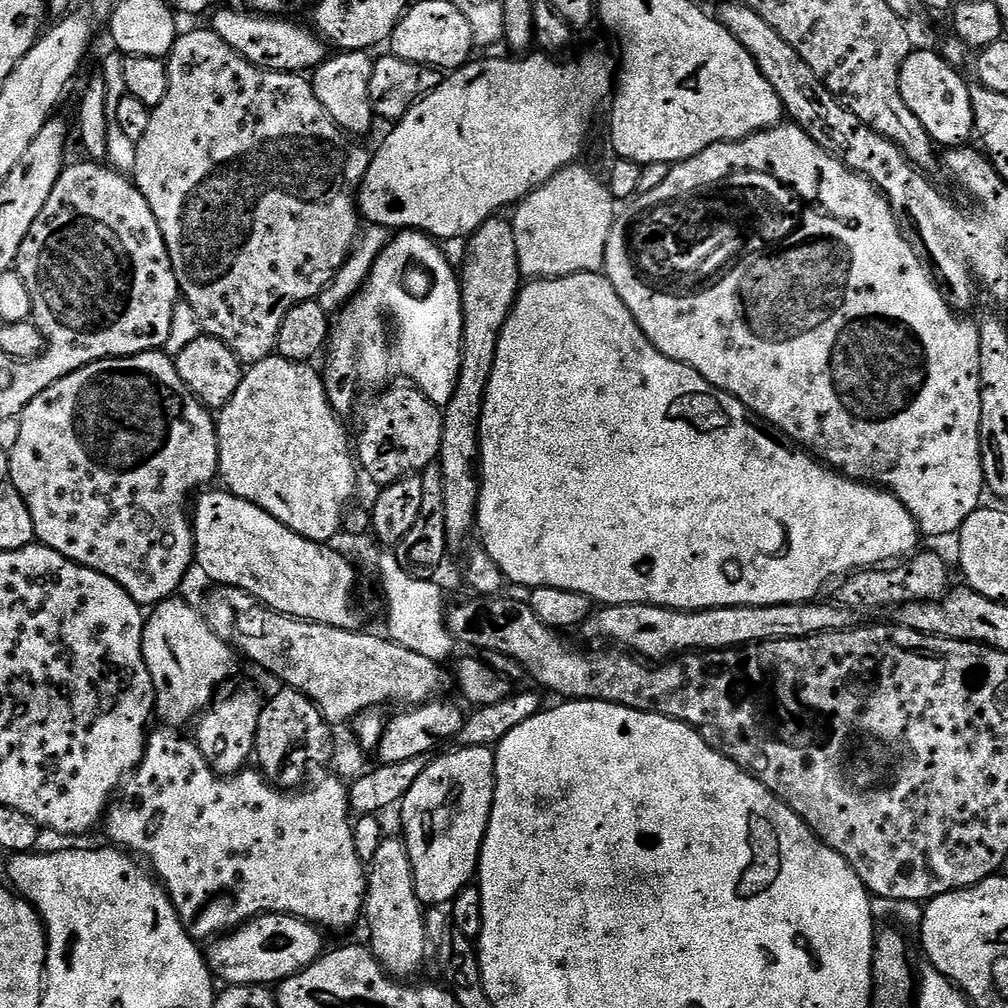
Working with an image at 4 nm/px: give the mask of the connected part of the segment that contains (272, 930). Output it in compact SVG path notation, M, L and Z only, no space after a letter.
M266 912L247 920L239 928L213 939L207 949L206 959L213 977L220 976L225 985L259 984L276 986L281 980L296 976L320 959L325 951L325 933L317 925L300 920L297 916L285 916L283 912Z

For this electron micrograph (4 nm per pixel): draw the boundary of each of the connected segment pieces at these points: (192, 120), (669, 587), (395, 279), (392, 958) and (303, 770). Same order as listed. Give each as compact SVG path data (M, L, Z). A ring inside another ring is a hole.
M211 27L196 28L193 32L181 31L167 54L166 63L166 98L162 98L162 102L158 102L158 106L152 109L150 126L146 134L142 134L142 138L136 141L136 165L132 168L131 175L142 198L146 198L146 202L150 202L150 210L154 210L154 218L162 230L174 274L180 283L183 303L194 306L201 333L218 338L226 346L230 346L230 350L234 350L240 361L251 366L276 352L278 330L282 330L282 318L286 318L289 310L298 306L298 302L317 299L321 295L319 292L335 281L338 270L351 256L352 248L362 231L358 193L368 169L370 152L356 144L348 144L349 137L344 129L332 121L322 102L318 102L311 79L294 72L262 70L246 62L246 58L226 46L226 42L222 42L222 38L218 38Z
M579 272L569 276L559 276L553 280L534 280L525 283L521 287L520 295L516 298L511 314L506 318L504 329L500 331L498 338L498 354L494 358L494 374L490 374L490 386L486 386L486 398L484 409L480 419L480 501L476 511L476 528L482 539L482 547L498 562L505 581L521 584L525 590L541 588L542 586L554 586L558 590L574 590L578 594L590 597L593 602L600 606L609 604L653 604L659 608L677 608L680 612L697 612L703 608L721 608L722 606L734 606L735 604L749 604L750 606L778 606L779 604L806 604L817 599L816 596L832 579L843 578L862 568L874 568L896 562L905 554L917 551L916 536L918 529L916 520L898 502L898 498L891 492L871 484L858 480L851 480L849 476L842 476L839 472L828 467L827 464L816 459L811 452L804 451L799 446L789 447L790 441L787 436L778 435L771 424L757 418L749 412L737 396L726 394L718 390L698 370L686 366L682 362L674 362L666 358L666 354L659 352L642 334L638 322L634 322L634 314L618 298L618 290L608 277L598 272Z
M400 230L389 239L387 246L382 250L382 254L378 254L378 262L374 262L374 266L370 270L367 280L358 289L355 296L347 301L348 304L340 312L340 317L335 317L334 323L330 328L330 347L327 349L328 365L322 368L324 377L324 385L328 391L328 397L332 403L332 409L338 414L345 414L352 408L352 403L356 400L356 391L359 390L360 384L380 384L387 385L389 382L404 381L414 382L416 387L422 390L422 394L426 394L426 398L430 398L430 402L438 405L446 405L450 402L450 398L454 394L454 386L458 382L458 370L460 369L460 359L462 358L462 298L460 297L460 278L457 269L452 268L452 264L448 261L448 256L440 248L433 237L428 236L424 232L415 230ZM384 316L392 316L392 336L388 333L388 320Z
M385 835L383 842L378 846L374 858L367 865L366 875L368 878L368 892L364 896L363 919L368 919L368 936L372 952L378 958L380 965L388 972L392 978L412 978L412 976L424 964L424 955L430 951L430 941L428 939L428 927L424 921L426 915L425 905L420 903L416 893L416 883L414 882L414 866L410 862L408 847L399 835Z
M284 686L272 696L272 701L264 704L258 718L258 738L254 760L259 771L263 772L277 788L296 790L305 783L308 771L315 764L328 764L332 758L333 725L324 719L317 706L306 694Z

